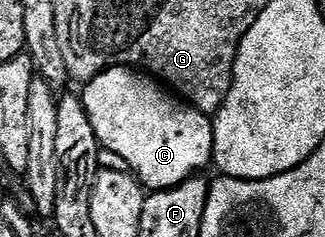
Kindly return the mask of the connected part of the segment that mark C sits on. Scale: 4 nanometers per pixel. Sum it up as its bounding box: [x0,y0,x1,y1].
[79,67,213,191]

